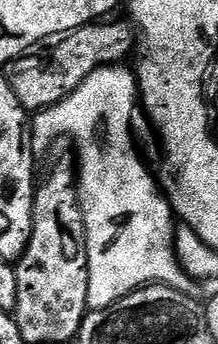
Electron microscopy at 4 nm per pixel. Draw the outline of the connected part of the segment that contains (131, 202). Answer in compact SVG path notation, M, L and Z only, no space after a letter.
M114 65L101 67L75 93L47 109L36 112L31 119L31 138L34 148L49 147L53 139L66 135L77 142L79 166L77 173L77 196L81 202L81 212L85 218L85 236L89 254L89 288L87 301L89 311L107 309L132 291L138 291L143 285L157 284L173 287L184 295L196 296L198 280L181 268L173 248L175 216L168 199L159 190L155 175L145 168L141 155L137 152L137 143L133 140L133 118L139 115L139 88L137 76L128 66Z

